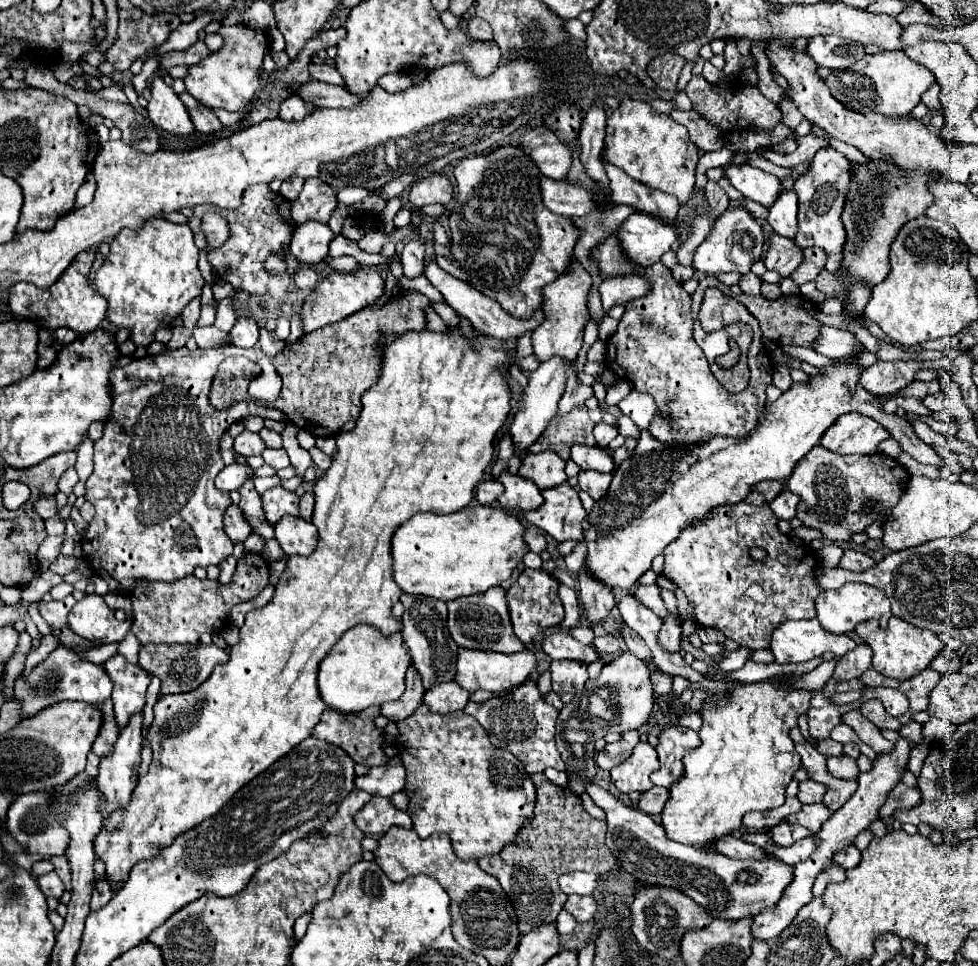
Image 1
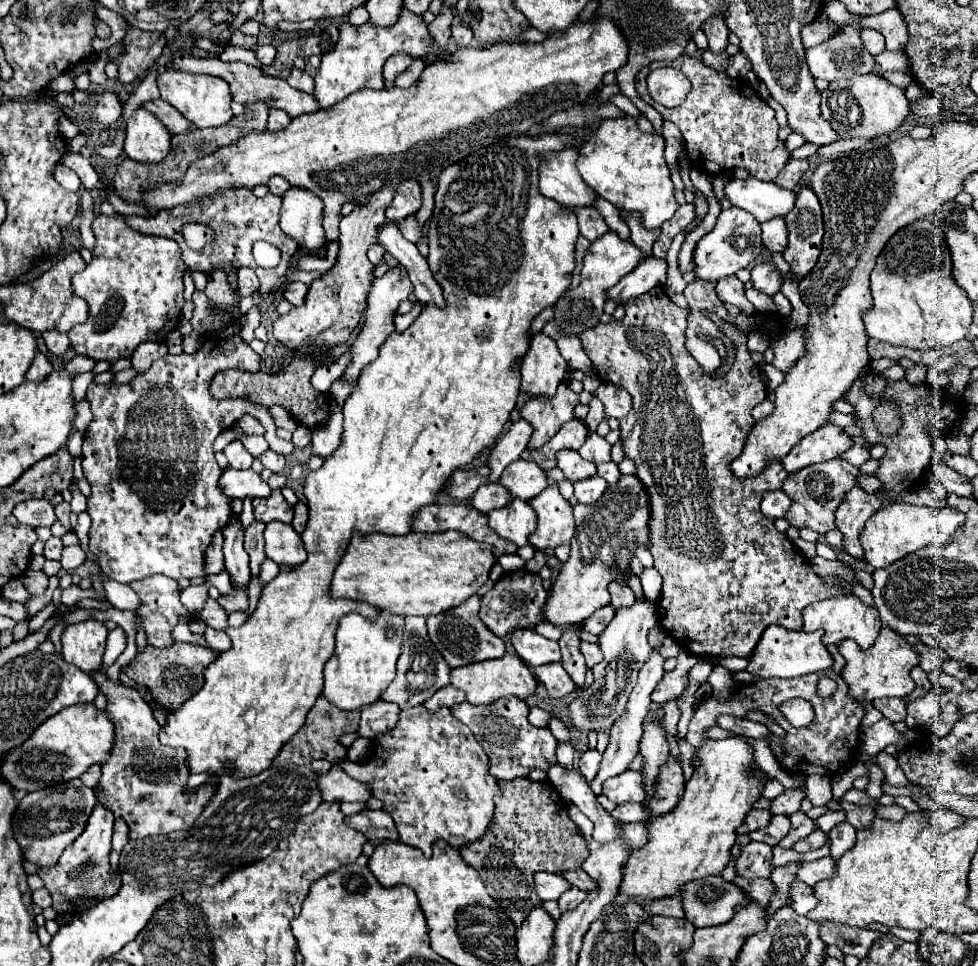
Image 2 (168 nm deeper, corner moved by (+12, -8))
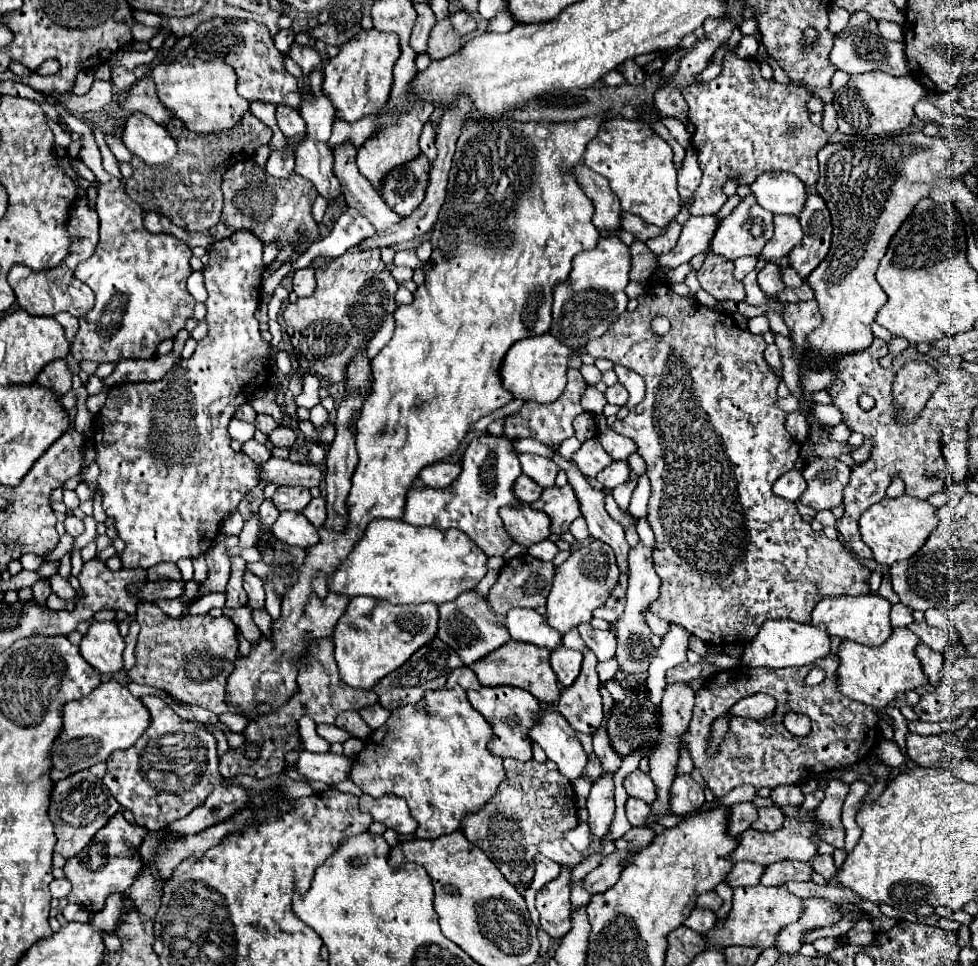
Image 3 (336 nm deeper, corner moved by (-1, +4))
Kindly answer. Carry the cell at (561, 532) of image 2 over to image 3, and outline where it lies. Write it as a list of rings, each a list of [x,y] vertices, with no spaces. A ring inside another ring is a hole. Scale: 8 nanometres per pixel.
[[[565,485],[561,489],[557,489],[557,487],[545,489],[543,495],[535,503],[531,503],[531,507],[549,515],[551,533],[557,533],[557,535],[569,531],[569,525],[577,517],[581,517],[579,501],[577,501],[571,485]]]

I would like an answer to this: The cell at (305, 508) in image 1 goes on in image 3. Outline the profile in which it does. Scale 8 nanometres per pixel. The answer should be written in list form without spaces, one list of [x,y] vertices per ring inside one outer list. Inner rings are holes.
[[[323,497],[313,499],[301,513],[303,513],[315,527],[321,527],[323,521],[325,521],[325,499],[323,499]]]

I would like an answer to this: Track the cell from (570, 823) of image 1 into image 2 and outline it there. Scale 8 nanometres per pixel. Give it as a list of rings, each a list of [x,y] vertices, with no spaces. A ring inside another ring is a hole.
[[[526,777],[512,779],[512,781],[498,781],[498,785],[502,789],[502,795],[496,797],[494,821],[492,821],[486,837],[482,837],[476,843],[466,845],[466,849],[462,847],[460,855],[470,867],[474,867],[480,873],[482,883],[486,885],[490,897],[494,897],[494,901],[498,901],[498,905],[502,905],[502,909],[508,913],[508,917],[518,927],[528,917],[530,909],[542,905],[542,899],[534,893],[534,875],[540,871],[562,875],[568,869],[580,869],[582,861],[586,861],[586,857],[588,857],[588,843],[586,843],[586,837],[582,835],[582,831],[578,829],[578,825],[570,819],[568,805],[562,801],[562,797],[554,789],[554,785],[538,783],[538,781],[532,781]]]

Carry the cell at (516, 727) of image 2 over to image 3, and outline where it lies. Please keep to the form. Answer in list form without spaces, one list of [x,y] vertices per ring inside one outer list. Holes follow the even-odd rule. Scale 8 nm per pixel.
[[[509,685],[481,687],[479,691],[467,691],[467,697],[469,697],[469,703],[473,705],[473,709],[479,711],[493,729],[493,737],[487,745],[489,751],[503,759],[513,757],[517,761],[531,761],[531,743],[533,741],[529,739],[527,729],[531,729],[541,715],[539,701],[529,691],[523,691],[519,687],[509,687]]]

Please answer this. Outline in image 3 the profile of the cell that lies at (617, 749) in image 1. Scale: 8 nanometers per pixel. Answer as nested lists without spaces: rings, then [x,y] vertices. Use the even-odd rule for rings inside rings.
[[[591,753],[589,755],[589,763],[587,763],[587,775],[589,775],[587,781],[593,783],[595,777],[599,777],[599,773],[601,773],[601,761],[599,761],[599,757],[595,753]]]

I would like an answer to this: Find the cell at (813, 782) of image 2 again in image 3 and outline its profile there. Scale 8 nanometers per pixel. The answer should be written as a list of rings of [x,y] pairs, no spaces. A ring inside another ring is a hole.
[[[829,781],[825,787],[825,799],[815,809],[817,823],[821,825],[821,839],[825,843],[831,843],[835,849],[843,847],[845,841],[845,827],[841,825],[841,807],[843,807],[843,795],[847,795],[849,785],[841,781]]]

